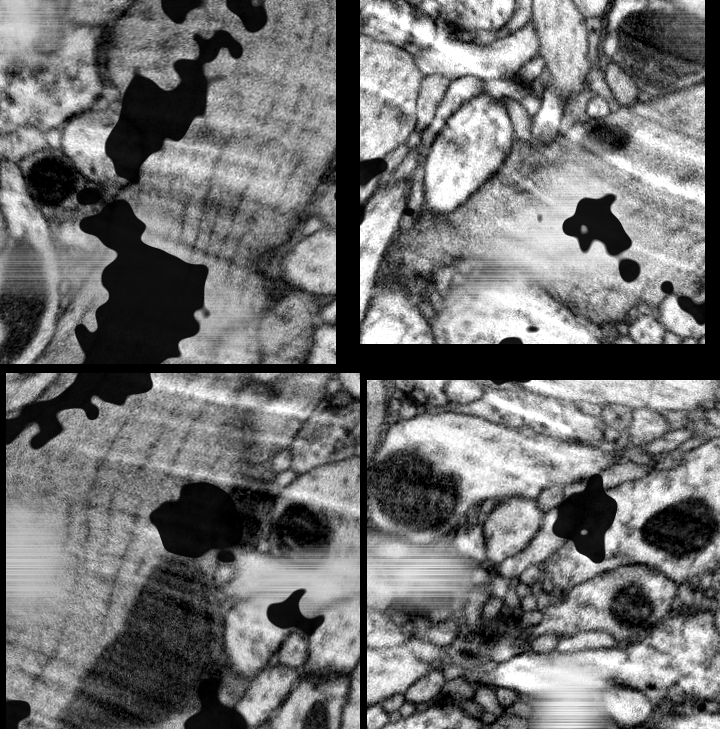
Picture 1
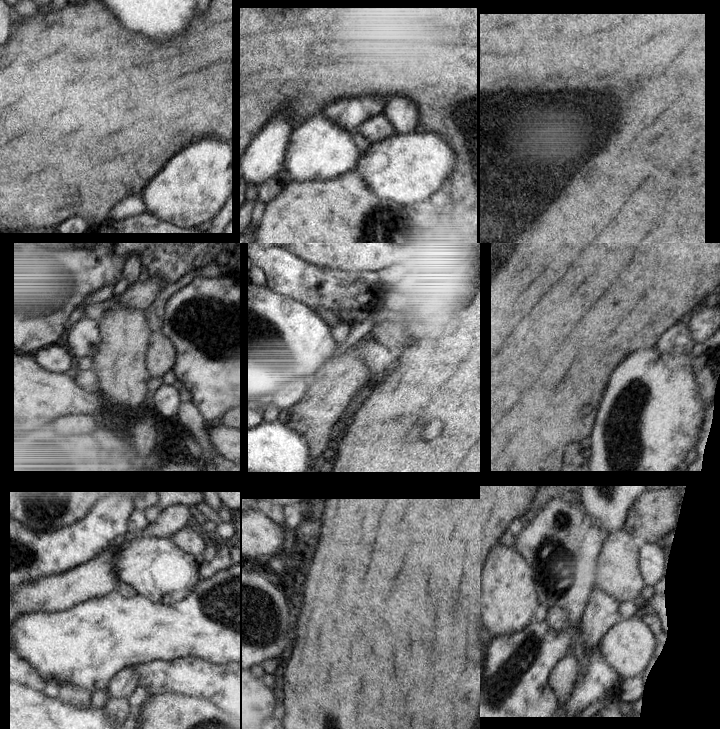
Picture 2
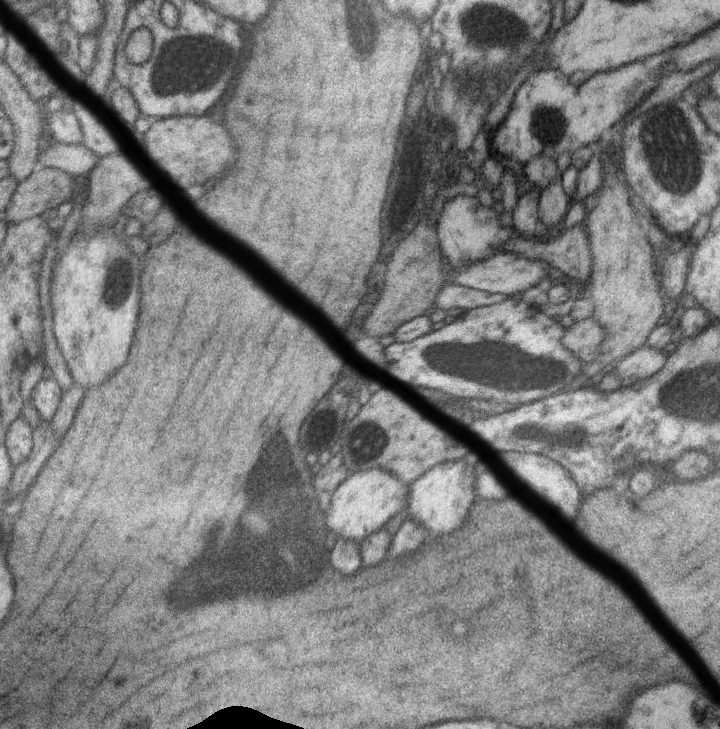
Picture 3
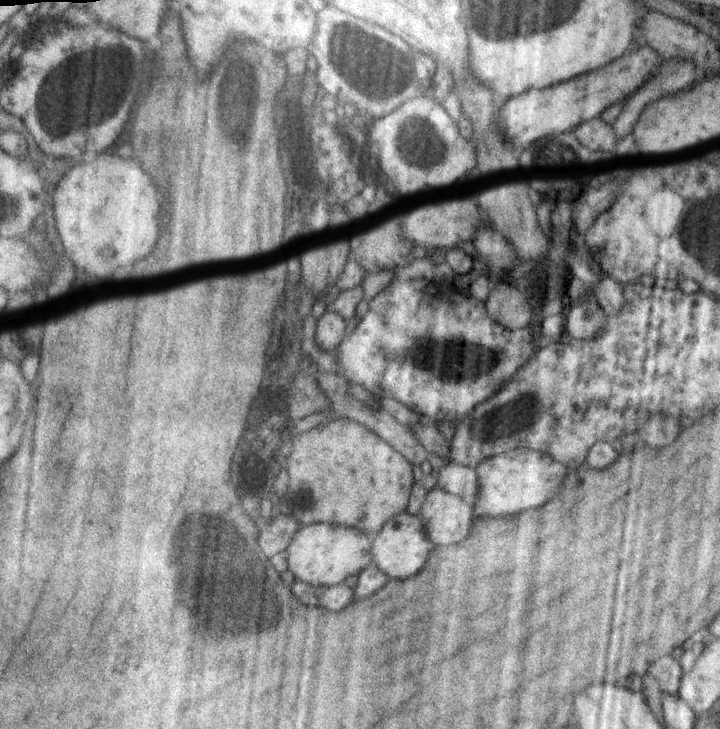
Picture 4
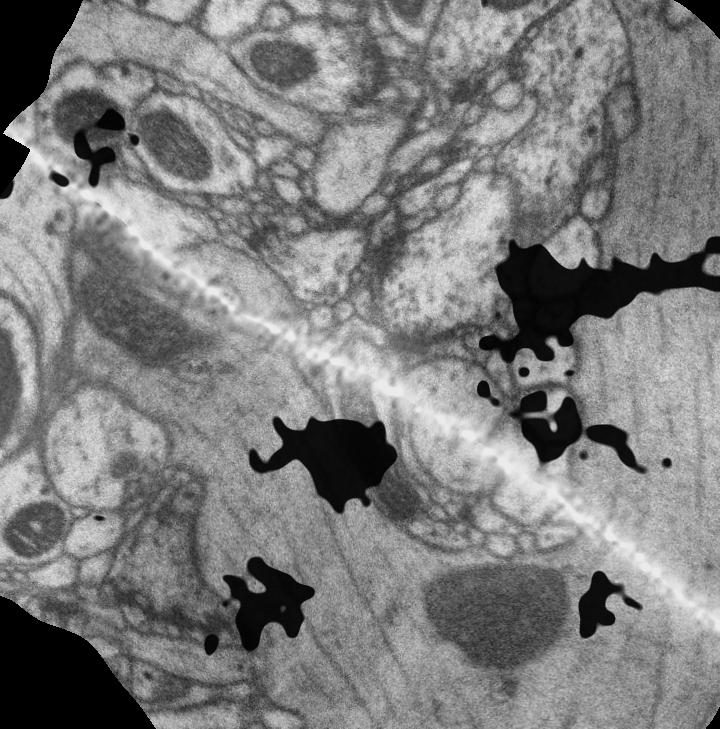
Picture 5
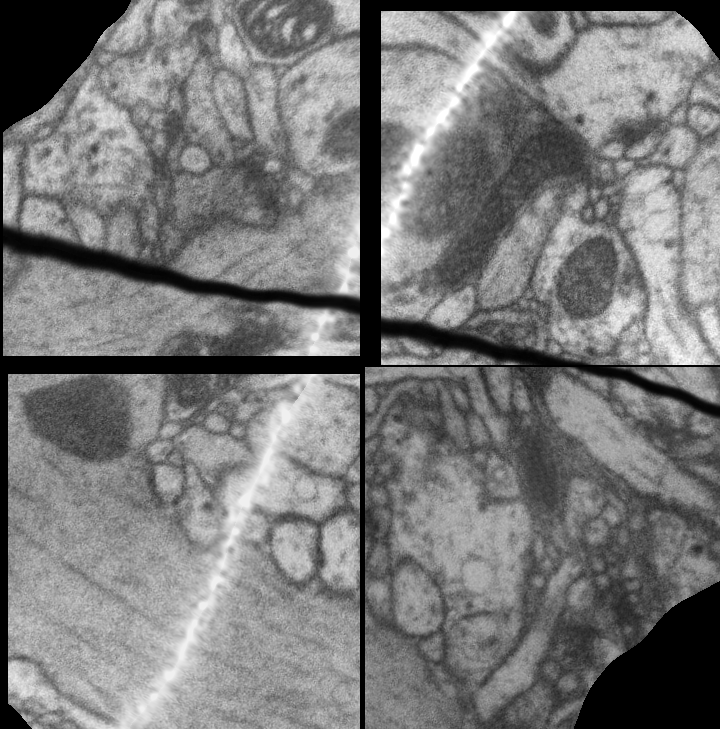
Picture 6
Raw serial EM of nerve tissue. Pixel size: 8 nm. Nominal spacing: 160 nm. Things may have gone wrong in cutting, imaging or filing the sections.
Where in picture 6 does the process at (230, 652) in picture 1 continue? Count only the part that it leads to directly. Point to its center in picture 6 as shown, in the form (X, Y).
(276, 486)

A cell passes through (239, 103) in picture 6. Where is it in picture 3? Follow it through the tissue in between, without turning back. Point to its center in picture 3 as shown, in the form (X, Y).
(73, 158)

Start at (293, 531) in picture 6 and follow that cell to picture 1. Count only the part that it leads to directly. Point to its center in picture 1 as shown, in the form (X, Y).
(341, 635)

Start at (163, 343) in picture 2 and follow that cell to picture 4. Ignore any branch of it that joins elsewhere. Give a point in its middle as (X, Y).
(509, 307)

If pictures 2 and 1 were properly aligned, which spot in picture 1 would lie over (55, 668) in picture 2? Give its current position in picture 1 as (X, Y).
(637, 426)

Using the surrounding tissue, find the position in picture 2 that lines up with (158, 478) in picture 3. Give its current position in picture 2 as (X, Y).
(612, 243)

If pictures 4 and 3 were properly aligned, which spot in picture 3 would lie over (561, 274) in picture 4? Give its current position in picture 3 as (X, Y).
(661, 310)

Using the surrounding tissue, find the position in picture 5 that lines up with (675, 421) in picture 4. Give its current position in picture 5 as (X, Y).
(610, 102)

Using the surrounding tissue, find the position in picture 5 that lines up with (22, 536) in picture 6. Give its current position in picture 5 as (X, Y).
(669, 651)

